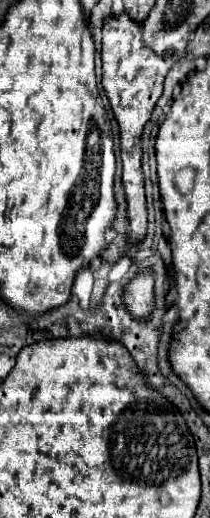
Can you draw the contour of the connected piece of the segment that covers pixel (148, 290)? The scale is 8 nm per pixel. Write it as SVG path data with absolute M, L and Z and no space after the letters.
M150 269L140 271L126 291L122 293L122 303L126 303L126 311L134 315L134 319L148 319L154 311L154 273Z

